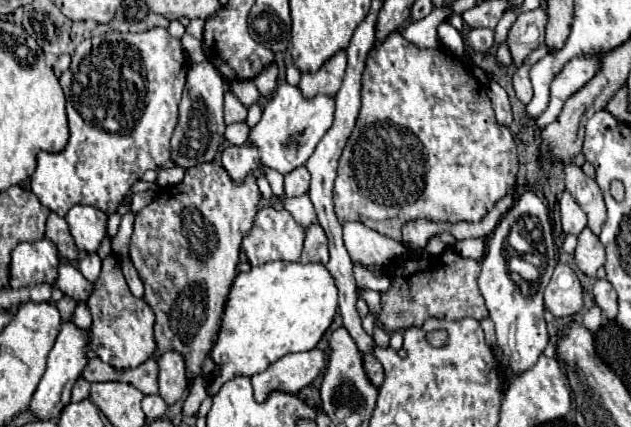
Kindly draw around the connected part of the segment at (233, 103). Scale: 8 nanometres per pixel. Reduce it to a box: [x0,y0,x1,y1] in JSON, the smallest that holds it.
[224,82,248,124]

